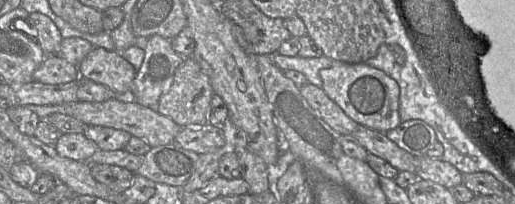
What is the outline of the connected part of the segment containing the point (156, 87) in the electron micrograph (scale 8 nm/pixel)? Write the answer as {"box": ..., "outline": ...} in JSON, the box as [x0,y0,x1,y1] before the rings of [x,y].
{"box":[129,35,185,108],"outline":[[[159,35],[137,37],[135,45],[144,50],[145,56],[129,97],[143,106],[155,108],[185,58],[175,52],[170,39]]]}

